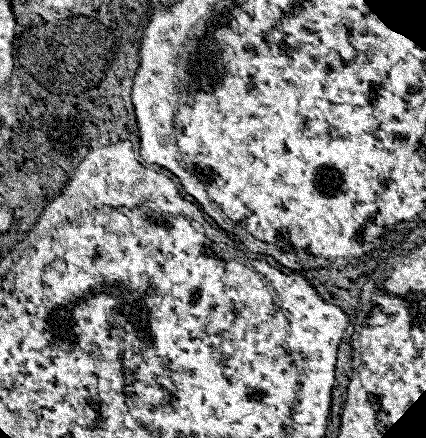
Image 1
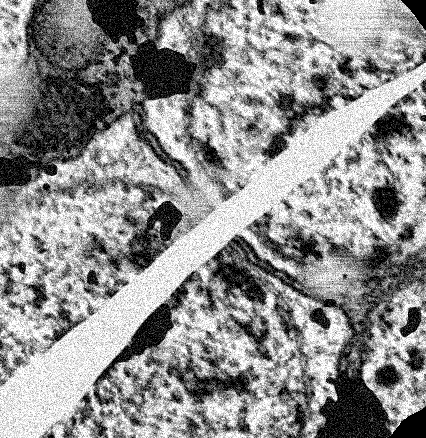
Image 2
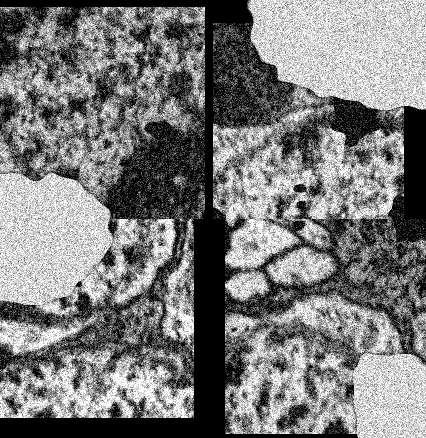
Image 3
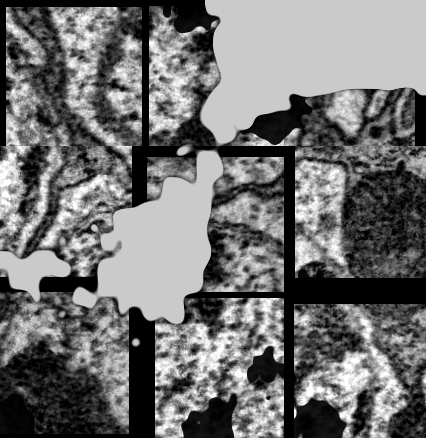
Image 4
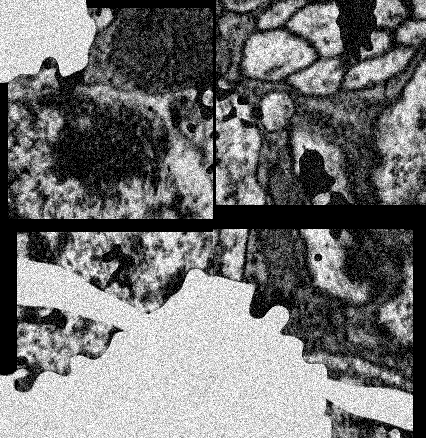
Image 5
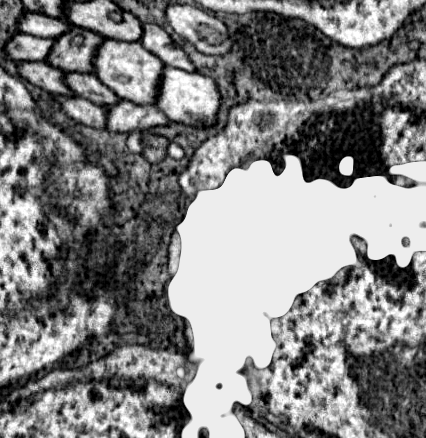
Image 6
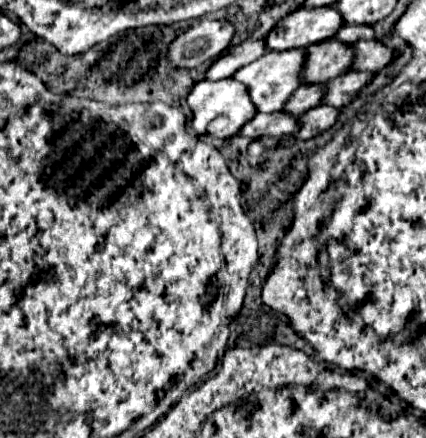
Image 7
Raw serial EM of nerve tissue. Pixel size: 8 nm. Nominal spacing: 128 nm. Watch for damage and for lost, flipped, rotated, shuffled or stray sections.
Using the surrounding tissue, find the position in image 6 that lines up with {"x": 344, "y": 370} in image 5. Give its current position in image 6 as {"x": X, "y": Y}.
{"x": 71, "y": 373}

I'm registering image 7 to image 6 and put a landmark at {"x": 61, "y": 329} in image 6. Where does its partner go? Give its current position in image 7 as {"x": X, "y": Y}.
{"x": 364, "y": 329}

